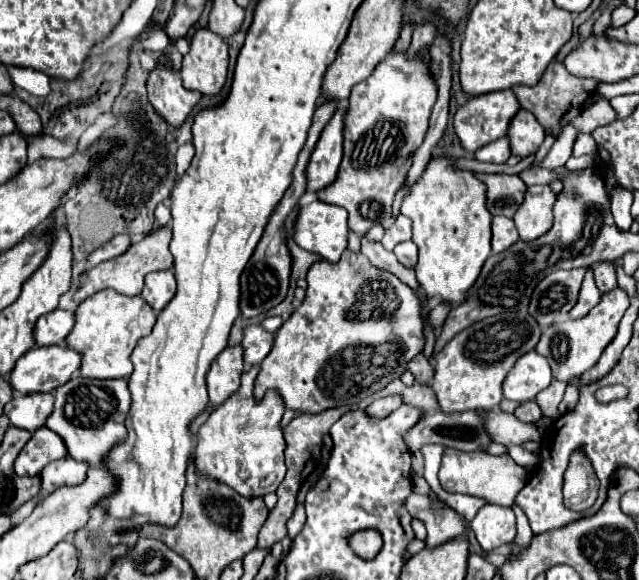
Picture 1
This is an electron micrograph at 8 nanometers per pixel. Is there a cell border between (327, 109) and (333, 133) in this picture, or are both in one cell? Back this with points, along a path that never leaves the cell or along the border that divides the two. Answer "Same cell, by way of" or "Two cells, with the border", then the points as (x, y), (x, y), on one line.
Two cells, with the border (306, 191), (306, 168), (309, 164), (309, 159), (325, 125), (327, 125), (333, 113), (340, 106)

